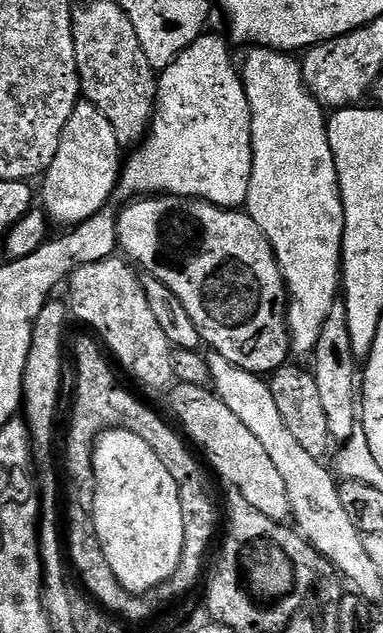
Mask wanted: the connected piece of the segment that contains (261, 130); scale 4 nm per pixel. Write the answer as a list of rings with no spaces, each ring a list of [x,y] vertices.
[[[256,46],[246,52],[247,59],[241,62],[241,77],[251,109],[253,168],[245,213],[269,240],[287,282],[287,329],[291,335],[291,349],[296,355],[311,356],[321,328],[340,297],[343,268],[343,197],[339,195],[339,177],[329,148],[328,115],[309,92],[298,57],[282,50],[271,50],[268,46]]]

